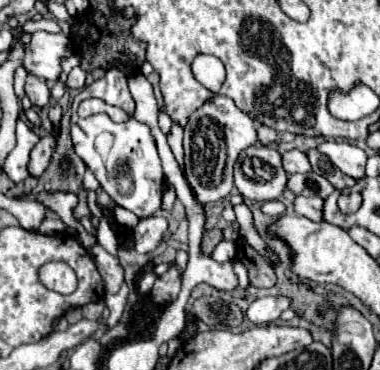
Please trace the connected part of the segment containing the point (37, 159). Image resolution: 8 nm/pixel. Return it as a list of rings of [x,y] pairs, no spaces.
[[[47,136],[45,140],[39,140],[39,144],[31,150],[31,158],[29,158],[29,166],[27,168],[29,168],[29,174],[33,178],[43,176],[43,172],[47,170],[51,154],[53,154],[53,146],[55,146],[53,136]]]

